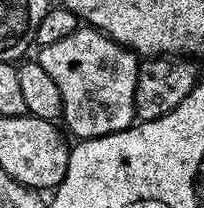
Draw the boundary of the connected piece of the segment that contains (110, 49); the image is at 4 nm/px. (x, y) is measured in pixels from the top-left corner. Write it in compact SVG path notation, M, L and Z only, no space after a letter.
M80 26L73 34L61 38L61 42L42 45L38 49L37 59L46 72L53 77L57 90L61 90L63 103L62 123L67 123L66 131L75 135L76 141L92 140L98 136L108 136L130 128L136 123L135 91L137 90L137 70L141 60L130 48L123 47L113 38L109 38L98 28Z

